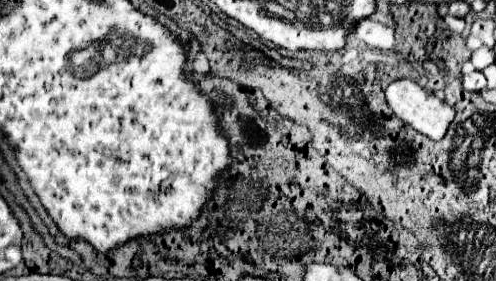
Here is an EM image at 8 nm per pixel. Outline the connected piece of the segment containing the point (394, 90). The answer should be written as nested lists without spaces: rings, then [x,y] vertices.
[[[397,79],[385,89],[393,113],[433,141],[445,137],[455,111],[411,79]]]

